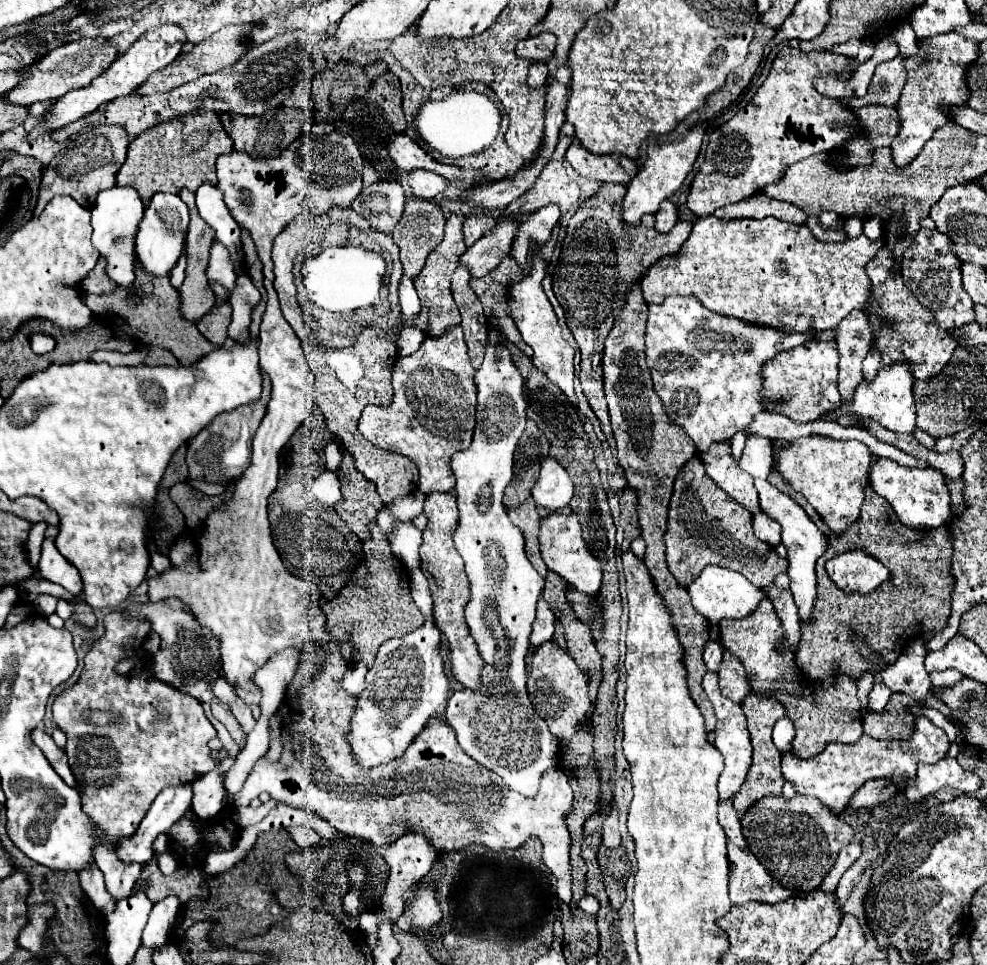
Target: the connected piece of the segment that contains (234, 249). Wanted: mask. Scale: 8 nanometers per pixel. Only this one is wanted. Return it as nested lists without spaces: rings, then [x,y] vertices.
[[[205,182],[199,186],[199,190],[195,194],[197,194],[197,208],[199,208],[201,218],[215,230],[215,240],[221,242],[225,248],[229,248],[229,252],[233,254],[233,264],[235,264],[237,274],[247,276],[245,264],[241,262],[241,250],[243,250],[241,228],[231,218],[219,188]]]

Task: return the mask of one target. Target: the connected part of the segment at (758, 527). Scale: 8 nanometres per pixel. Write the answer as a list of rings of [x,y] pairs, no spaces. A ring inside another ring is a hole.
[[[763,512],[753,516],[753,532],[755,532],[755,536],[759,540],[763,540],[763,542],[767,542],[771,546],[781,544],[781,526]]]

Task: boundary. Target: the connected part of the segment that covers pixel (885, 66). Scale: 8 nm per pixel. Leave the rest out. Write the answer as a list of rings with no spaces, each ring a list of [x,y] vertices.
[[[895,56],[889,62],[883,62],[875,68],[875,74],[871,78],[869,90],[863,98],[851,98],[851,106],[865,106],[865,104],[885,104],[895,106],[901,94],[901,88],[906,83],[905,58]]]

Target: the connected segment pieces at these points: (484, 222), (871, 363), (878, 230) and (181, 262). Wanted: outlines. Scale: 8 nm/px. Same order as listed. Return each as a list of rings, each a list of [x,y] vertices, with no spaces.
[[[477,214],[477,216],[467,216],[463,224],[463,234],[465,234],[465,246],[473,246],[479,238],[489,234],[493,230],[495,220],[489,214]]]
[[[869,350],[867,358],[863,360],[863,372],[865,372],[865,378],[871,380],[871,378],[877,374],[879,366],[881,366],[881,354],[877,354],[877,350]]]
[[[867,218],[863,224],[863,234],[871,240],[877,242],[877,238],[883,238],[883,226],[879,218]]]
[[[183,249],[183,254],[181,258],[179,258],[177,262],[177,266],[175,266],[175,270],[171,272],[171,284],[179,290],[181,286],[183,286],[183,280],[185,280],[185,269],[187,266],[187,254],[186,249]]]

